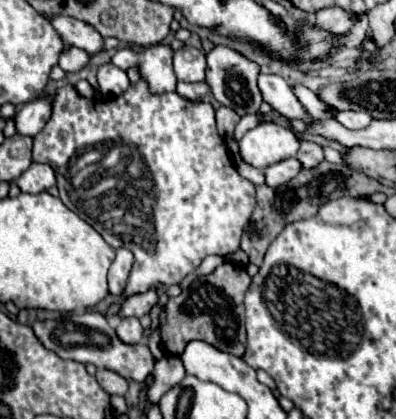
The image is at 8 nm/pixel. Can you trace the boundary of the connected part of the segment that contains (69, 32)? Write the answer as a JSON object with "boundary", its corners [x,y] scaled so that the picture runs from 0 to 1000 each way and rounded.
{"boundary":[[[116,38],[116,48],[136,62],[136,72],[157,86],[167,105],[207,115],[227,134],[253,124],[263,91],[253,91],[253,81],[242,81],[242,72],[232,72],[227,57],[212,57],[207,48],[177,38]]]}

